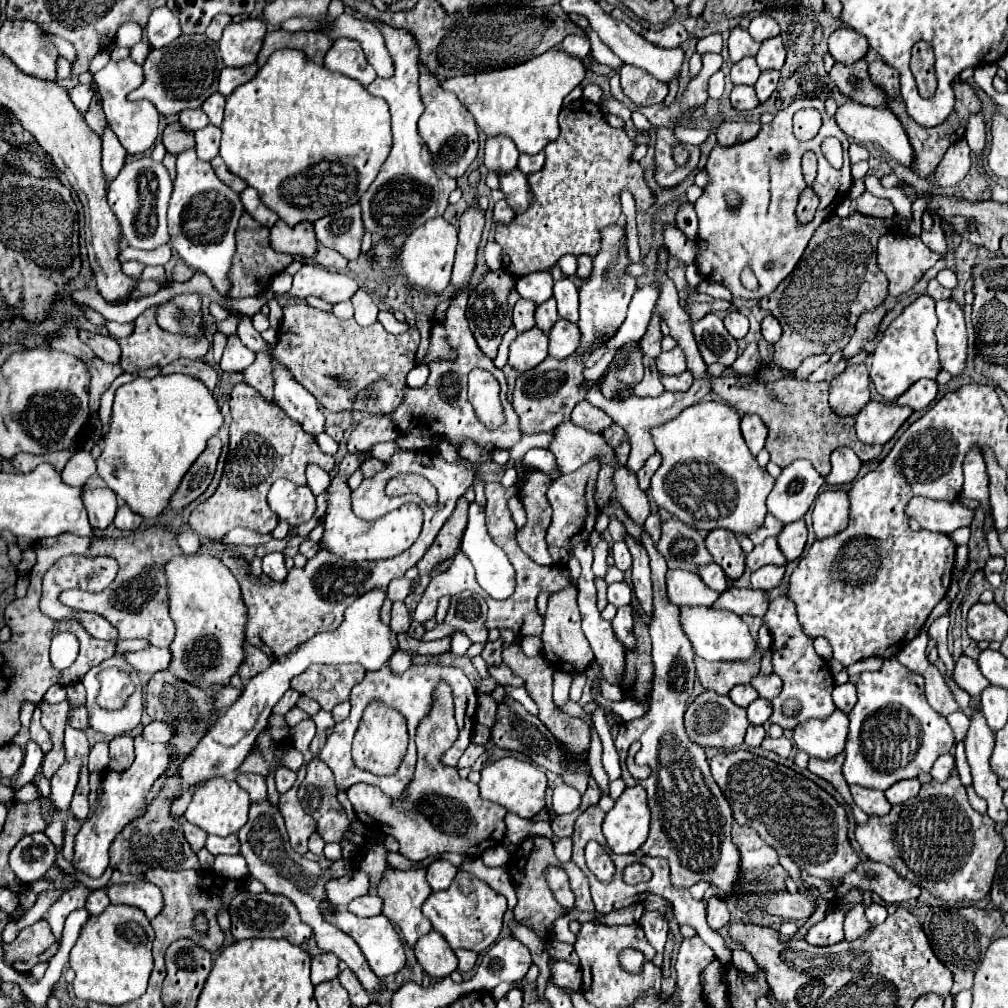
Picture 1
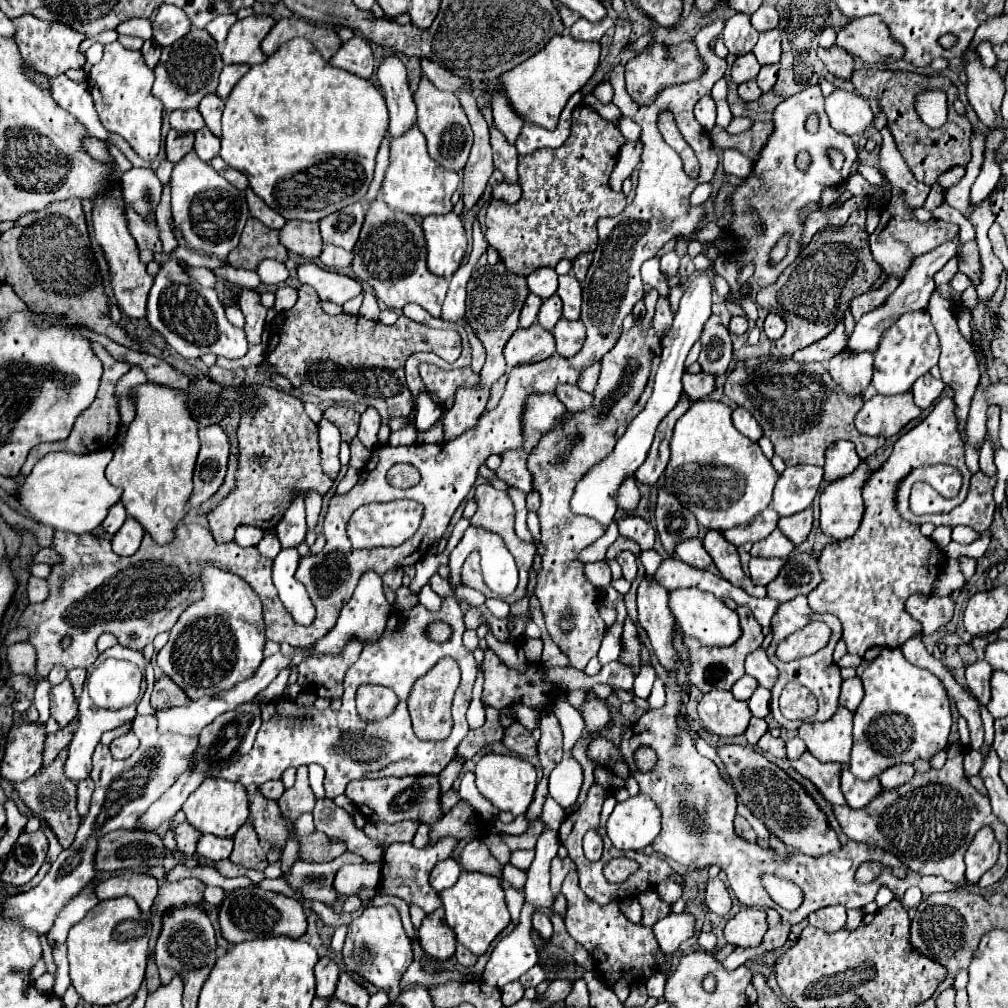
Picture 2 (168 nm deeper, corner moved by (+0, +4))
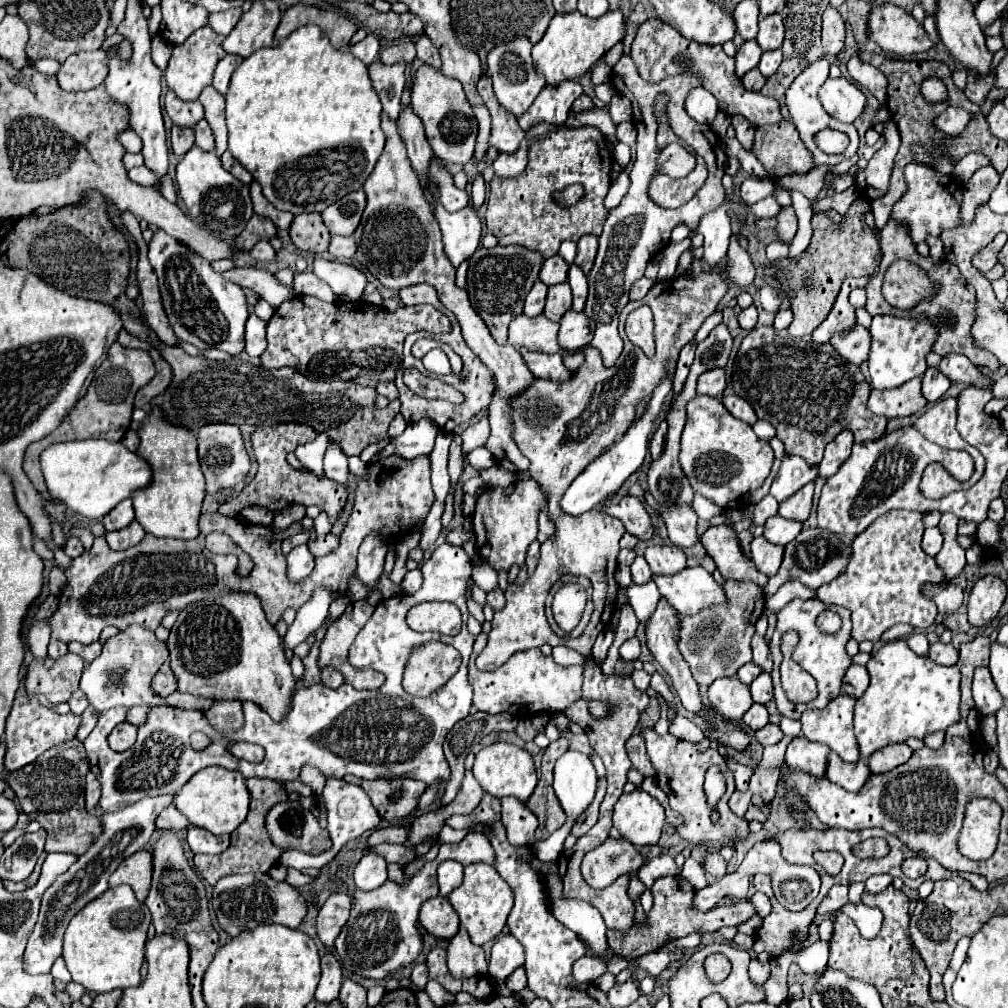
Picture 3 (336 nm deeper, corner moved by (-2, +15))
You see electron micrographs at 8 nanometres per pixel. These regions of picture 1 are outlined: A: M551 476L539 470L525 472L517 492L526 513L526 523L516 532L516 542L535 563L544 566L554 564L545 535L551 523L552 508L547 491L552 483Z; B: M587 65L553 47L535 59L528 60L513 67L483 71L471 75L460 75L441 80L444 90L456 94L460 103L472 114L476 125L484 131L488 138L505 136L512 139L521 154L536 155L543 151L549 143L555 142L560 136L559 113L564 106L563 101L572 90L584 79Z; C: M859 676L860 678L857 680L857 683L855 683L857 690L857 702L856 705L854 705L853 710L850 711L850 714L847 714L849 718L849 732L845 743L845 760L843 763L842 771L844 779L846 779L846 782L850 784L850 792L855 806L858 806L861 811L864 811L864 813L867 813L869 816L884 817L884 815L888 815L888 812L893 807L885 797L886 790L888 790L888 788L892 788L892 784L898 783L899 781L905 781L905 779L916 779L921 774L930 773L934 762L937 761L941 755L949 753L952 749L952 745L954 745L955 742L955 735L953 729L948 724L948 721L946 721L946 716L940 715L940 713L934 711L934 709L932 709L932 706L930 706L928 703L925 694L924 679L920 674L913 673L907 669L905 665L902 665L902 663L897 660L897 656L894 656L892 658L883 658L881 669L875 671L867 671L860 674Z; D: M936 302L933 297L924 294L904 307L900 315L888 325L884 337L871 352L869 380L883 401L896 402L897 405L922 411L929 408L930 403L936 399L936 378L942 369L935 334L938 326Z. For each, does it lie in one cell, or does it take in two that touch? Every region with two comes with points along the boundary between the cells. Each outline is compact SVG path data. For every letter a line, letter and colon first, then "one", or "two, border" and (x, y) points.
A: one
B: one
C: two, border (850, 786), (856, 784), (867, 788), (876, 788), (884, 792)
D: two, border (935, 380), (924, 377), (919, 378), (900, 394), (895, 401)

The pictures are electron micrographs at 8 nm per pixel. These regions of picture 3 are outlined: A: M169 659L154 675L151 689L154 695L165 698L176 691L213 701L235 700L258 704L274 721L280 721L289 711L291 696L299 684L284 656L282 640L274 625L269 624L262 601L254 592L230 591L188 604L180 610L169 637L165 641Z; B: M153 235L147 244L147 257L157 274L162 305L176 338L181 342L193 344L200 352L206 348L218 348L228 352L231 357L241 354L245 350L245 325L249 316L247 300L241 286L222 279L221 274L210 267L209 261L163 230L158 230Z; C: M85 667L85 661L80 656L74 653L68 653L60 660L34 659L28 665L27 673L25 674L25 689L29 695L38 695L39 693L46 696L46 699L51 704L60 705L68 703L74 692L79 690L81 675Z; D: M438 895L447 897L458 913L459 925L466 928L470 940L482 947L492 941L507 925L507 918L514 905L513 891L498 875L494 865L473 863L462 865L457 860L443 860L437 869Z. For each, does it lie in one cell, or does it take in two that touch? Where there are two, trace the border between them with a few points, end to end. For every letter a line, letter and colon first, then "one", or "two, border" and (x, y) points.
A: two, border (168, 660), (173, 675), (178, 690)
B: one
C: one
D: two, border (465, 865), (462, 870), (461, 882), (447, 896)

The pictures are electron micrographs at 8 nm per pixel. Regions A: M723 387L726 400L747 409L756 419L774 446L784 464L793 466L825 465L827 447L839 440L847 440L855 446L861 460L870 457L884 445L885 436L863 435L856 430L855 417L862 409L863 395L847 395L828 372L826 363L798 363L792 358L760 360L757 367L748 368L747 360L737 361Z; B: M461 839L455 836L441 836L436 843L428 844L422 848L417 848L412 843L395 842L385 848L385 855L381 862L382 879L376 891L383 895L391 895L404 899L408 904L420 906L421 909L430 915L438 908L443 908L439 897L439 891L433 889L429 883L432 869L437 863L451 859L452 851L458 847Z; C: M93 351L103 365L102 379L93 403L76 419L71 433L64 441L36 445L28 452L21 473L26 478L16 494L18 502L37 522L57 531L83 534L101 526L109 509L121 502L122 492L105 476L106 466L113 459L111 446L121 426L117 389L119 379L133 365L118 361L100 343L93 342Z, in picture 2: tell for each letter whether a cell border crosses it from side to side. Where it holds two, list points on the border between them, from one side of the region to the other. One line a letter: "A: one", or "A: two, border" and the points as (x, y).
A: one
B: one
C: two, border (110, 448), (84, 453), (71, 451), (48, 452), (31, 468), (26, 477)

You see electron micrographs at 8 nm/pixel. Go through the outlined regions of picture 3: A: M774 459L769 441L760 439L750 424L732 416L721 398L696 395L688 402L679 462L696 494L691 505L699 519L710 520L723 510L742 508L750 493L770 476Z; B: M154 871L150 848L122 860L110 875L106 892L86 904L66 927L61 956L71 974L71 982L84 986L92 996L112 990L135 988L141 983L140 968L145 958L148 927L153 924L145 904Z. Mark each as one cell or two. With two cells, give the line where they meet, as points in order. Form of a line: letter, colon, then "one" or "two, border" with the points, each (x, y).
A: two, border (696, 494), (703, 495), (723, 509)
B: two, border (109, 887), (126, 884), (133, 890), (135, 897), (144, 902)

